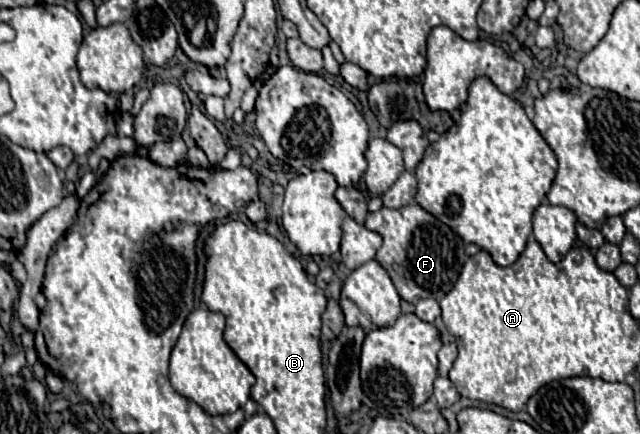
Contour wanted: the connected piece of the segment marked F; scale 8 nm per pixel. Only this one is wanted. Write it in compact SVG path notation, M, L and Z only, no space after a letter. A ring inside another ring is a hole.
M410 203L402 209L382 207L376 213L368 213L364 225L382 235L384 243L376 253L376 261L390 275L398 295L410 303L416 303L424 297L440 301L454 287L464 261L468 259L464 253L464 241L416 203Z

